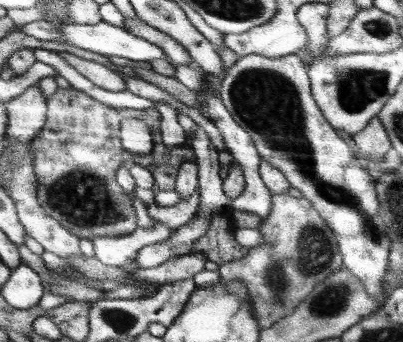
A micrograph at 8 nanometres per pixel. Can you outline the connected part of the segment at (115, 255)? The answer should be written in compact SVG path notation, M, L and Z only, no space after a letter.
M153 219L152 227L137 227L131 234L123 236L96 236L91 245L97 252L97 258L109 266L125 266L136 262L137 252L144 246L167 240L173 232L160 220Z

